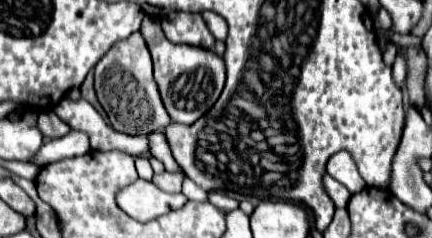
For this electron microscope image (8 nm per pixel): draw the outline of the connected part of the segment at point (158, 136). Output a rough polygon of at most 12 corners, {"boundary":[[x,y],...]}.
{"boundary":[[164,133],[150,139],[152,157],[164,163],[168,173],[182,173],[170,153]]}

